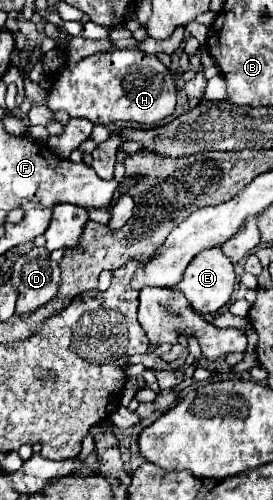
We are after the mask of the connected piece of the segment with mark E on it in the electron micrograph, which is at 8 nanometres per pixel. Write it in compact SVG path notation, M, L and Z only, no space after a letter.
M221 247L205 249L203 253L199 253L187 265L187 269L183 273L183 279L173 289L183 293L183 297L187 297L187 303L191 305L191 309L195 309L197 313L201 313L201 315L215 313L215 311L219 311L231 299L231 293L235 289L233 261L227 261L227 257L223 257Z

